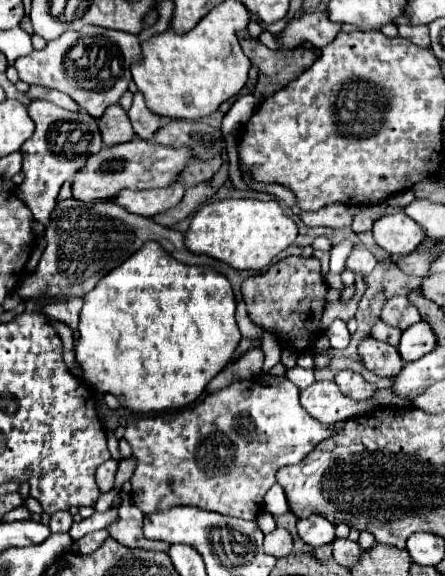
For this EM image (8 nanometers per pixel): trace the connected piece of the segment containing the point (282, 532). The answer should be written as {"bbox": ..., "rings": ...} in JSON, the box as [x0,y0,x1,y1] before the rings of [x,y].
{"bbox":[265,528,293,558],"rings":[[[275,528],[271,534],[265,536],[265,552],[275,556],[275,558],[283,558],[293,550],[293,540],[291,534],[285,528]]]}

